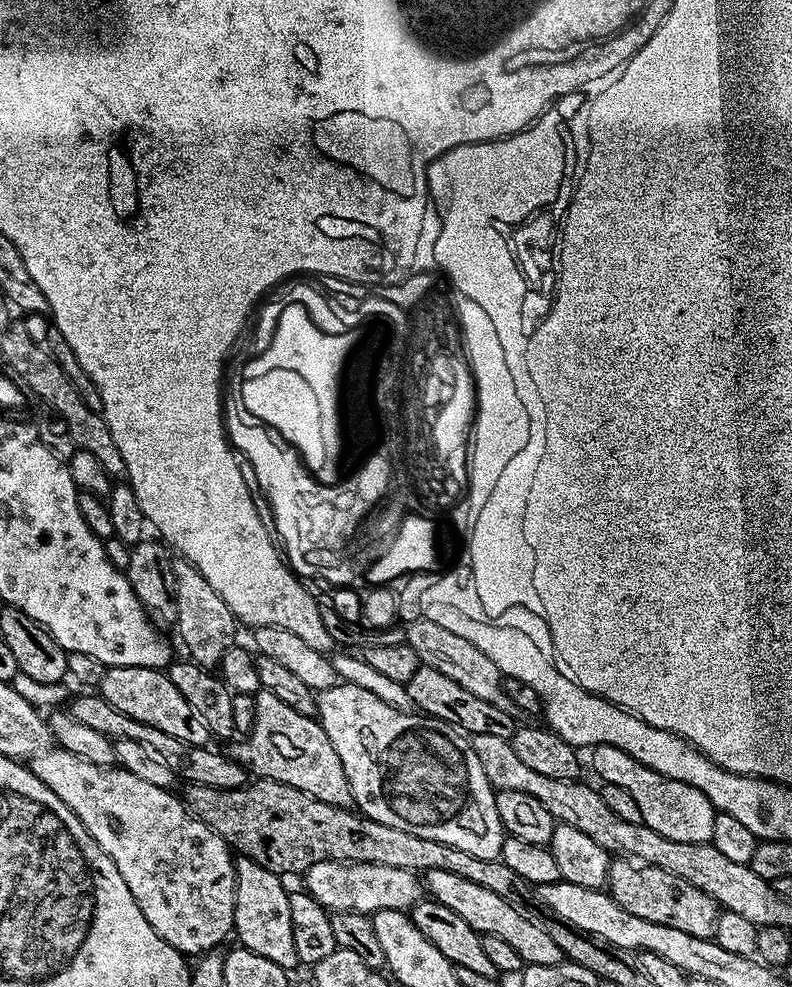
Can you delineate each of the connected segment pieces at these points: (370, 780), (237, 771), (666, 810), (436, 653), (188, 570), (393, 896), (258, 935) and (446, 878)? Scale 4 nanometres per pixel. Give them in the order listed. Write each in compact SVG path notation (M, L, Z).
M343 682L336 683L330 690L316 693L316 711L322 730L326 730L326 738L330 738L334 750L338 750L338 758L342 758L342 770L346 770L346 778L350 782L352 803L367 819L382 822L386 826L398 826L398 830L406 830L406 834L418 834L418 838L430 838L434 842L446 842L446 846L458 846L458 850L466 850L466 854L470 854L474 858L500 859L502 842L506 833L498 818L496 792L492 783L486 778L486 770L482 770L482 762L478 762L478 754L474 754L471 739L461 729L433 716L417 714L412 710L403 712L382 702L382 698L372 694L370 690L362 690L362 686Z
M99 694L78 697L70 705L70 711L75 720L83 722L85 726L91 726L93 730L98 730L98 734L106 734L113 742L133 740L150 746L150 750L157 752L162 758L162 762L166 762L166 766L170 766L170 770L181 781L184 780L185 785L201 784L218 790L234 790L249 783L250 776L245 765L238 760L233 760L231 755L224 753L223 756L222 753L215 752L212 746L194 746L190 742L182 742L182 738L174 738L174 734L154 730L154 726L146 726L142 722L130 718L130 714L122 714L118 710L114 710L110 706L110 702L106 702Z
M598 744L591 749L590 756L592 768L601 776L604 784L622 786L634 797L642 814L642 824L650 830L657 831L672 842L706 844L711 841L717 812L700 790L686 786L686 782L674 782L650 770L650 766L642 766L642 762L630 758L626 750L618 750L618 746Z
M425 619L409 623L406 630L406 642L414 650L414 654L418 654L423 667L441 671L442 674L446 674L446 678L458 682L458 686L470 690L470 694L482 698L482 702L490 702L499 708L505 707L505 677L500 675L498 666L494 666L494 662L490 662L490 658L482 654L478 646L474 646L474 642L466 642L466 638L460 637L459 634L453 634L451 630Z
M183 558L173 559L174 582L176 583L176 622L175 631L180 631L180 640L189 652L191 663L201 664L209 670L220 663L222 654L237 643L236 628L238 617L232 613L230 606L222 602L222 594L202 578L202 574L190 561Z
M327 860L310 866L303 873L303 887L309 896L314 897L329 913L362 912L371 914L378 910L408 910L422 899L422 880L410 870L398 870L398 866L378 866L377 864L354 864L346 860Z
M237 855L236 862L236 905L234 906L234 936L239 943L262 958L270 958L274 966L285 970L299 969L298 949L294 946L294 924L290 922L290 892L284 889L279 875L266 866L258 866L248 856Z
M446 870L425 872L422 880L431 899L442 902L442 906L450 906L450 910L454 910L454 914L458 914L458 918L462 918L466 926L470 926L481 936L497 936L509 946L514 946L525 965L554 966L565 959L564 952L558 950L558 945L554 943L554 938L550 938L550 934L545 934L540 927L534 926L534 922L522 918L519 908L506 902L506 898L486 890L486 886L478 886L478 882L470 882L470 878L461 878Z

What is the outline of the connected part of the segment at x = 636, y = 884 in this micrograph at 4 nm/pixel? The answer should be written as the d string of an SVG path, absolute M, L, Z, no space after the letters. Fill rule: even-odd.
M616 858L608 865L606 888L612 900L622 906L622 910L630 910L630 914L638 914L638 918L674 926L674 930L694 934L694 938L710 940L716 935L716 923L721 914L716 901L698 890L698 886L690 886L690 882L667 872L666 869L637 862L632 858Z

